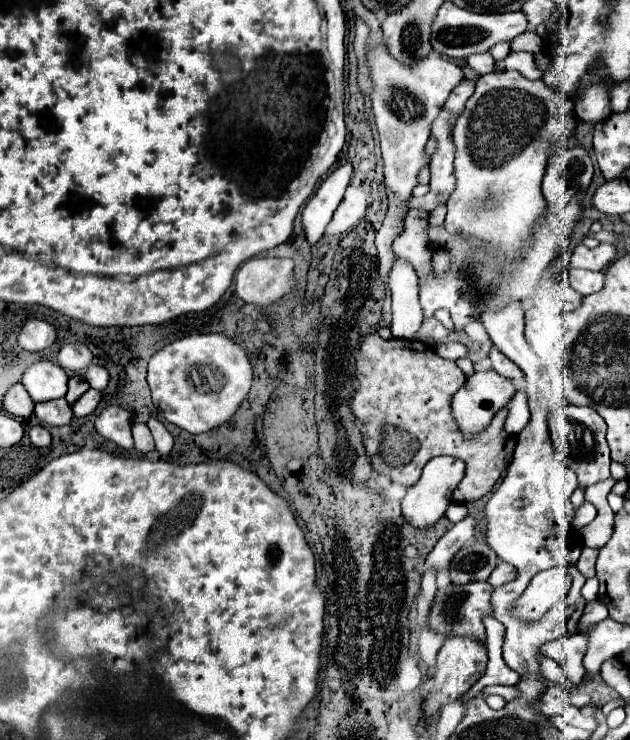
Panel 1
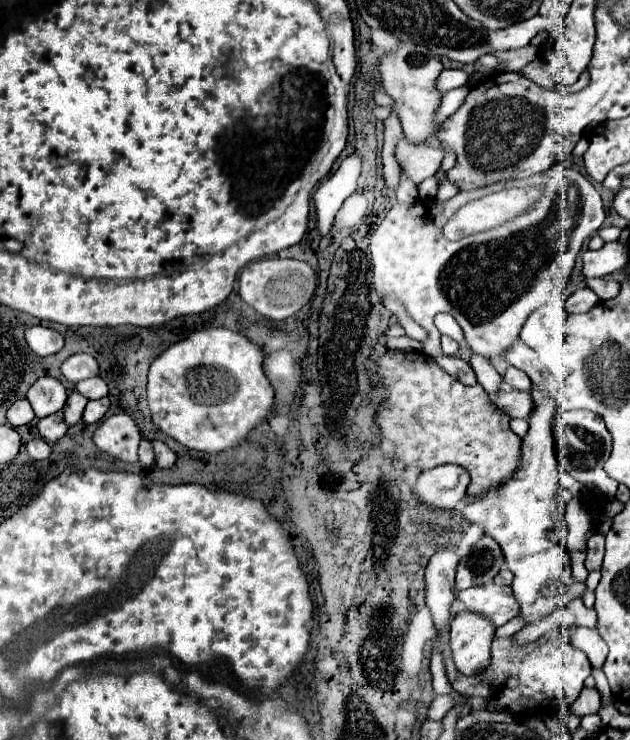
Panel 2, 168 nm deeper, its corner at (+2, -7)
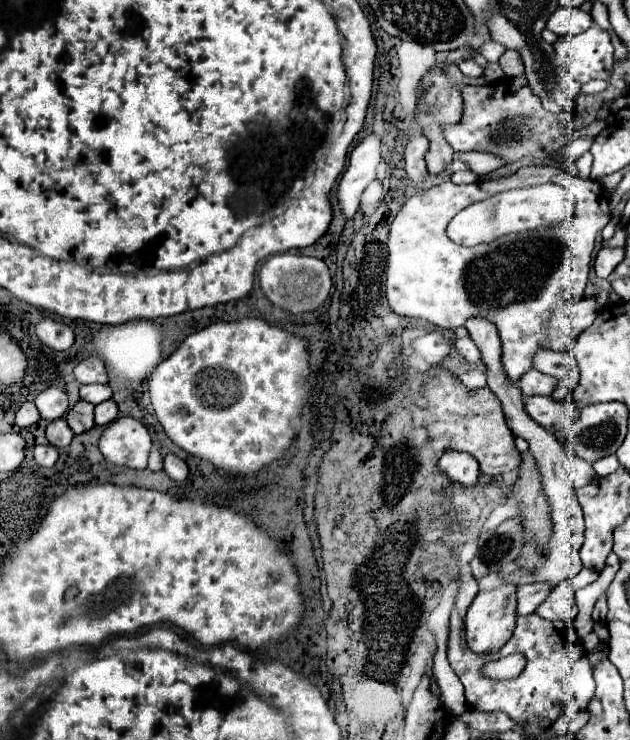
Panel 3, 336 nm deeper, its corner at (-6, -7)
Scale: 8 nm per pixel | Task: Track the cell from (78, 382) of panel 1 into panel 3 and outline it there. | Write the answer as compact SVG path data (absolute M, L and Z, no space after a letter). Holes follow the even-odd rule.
M78 401L68 413L66 413L66 421L70 425L70 429L80 435L88 429L94 427L94 405L86 403L86 401Z

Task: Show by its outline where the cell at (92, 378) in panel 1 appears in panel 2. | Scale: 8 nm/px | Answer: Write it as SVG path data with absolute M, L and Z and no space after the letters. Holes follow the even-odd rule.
M92 377L76 383L76 391L80 391L88 399L102 399L108 395L108 385L100 377Z

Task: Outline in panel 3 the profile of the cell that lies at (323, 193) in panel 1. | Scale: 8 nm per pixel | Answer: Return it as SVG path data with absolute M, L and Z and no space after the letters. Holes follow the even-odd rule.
M374 133L362 139L350 153L348 169L344 171L342 181L338 185L338 199L348 219L352 219L358 211L362 191L376 179L380 159L380 137Z

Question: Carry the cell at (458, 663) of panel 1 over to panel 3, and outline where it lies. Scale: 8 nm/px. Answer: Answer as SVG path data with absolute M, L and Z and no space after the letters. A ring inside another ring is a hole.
M502 583L492 591L482 591L476 595L472 607L466 615L466 643L476 653L496 653L512 637L516 627L516 589L518 585Z

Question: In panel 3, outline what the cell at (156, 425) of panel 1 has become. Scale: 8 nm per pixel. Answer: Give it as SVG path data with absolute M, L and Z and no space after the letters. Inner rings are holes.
M172 453L164 457L164 471L172 481L178 481L178 483L186 481L186 477L188 477L188 465Z

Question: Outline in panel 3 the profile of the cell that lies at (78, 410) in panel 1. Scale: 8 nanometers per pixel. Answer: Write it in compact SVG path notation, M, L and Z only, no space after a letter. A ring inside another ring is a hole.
M112 399L96 405L96 425L108 425L116 417L118 417L118 405Z

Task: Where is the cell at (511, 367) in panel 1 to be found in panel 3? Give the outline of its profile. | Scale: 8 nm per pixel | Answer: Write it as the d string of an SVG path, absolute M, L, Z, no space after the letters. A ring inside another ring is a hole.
M532 369L532 371L528 371L520 379L518 387L522 389L522 393L526 397L532 397L532 395L550 395L554 391L554 387L556 387L556 379L550 377L550 375L544 375L544 373L536 371L536 369Z

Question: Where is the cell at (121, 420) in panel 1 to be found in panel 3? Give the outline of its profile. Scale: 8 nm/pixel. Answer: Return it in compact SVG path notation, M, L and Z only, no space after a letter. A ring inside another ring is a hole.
M120 417L104 429L98 447L100 453L114 465L146 469L152 439L140 421L132 417Z

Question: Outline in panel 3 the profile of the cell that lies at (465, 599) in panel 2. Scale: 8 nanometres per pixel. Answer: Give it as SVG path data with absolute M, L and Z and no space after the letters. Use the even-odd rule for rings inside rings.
M530 583L530 585L520 585L516 595L518 595L518 615L528 615L534 613L540 603L550 595L552 585L550 583Z

